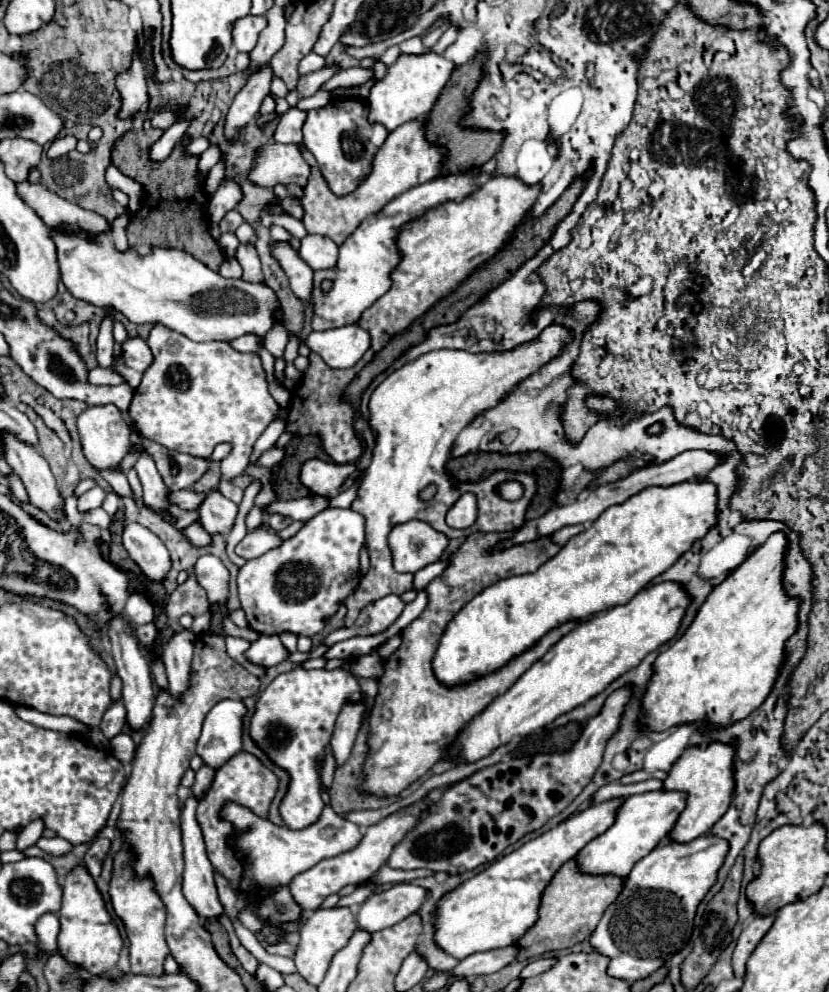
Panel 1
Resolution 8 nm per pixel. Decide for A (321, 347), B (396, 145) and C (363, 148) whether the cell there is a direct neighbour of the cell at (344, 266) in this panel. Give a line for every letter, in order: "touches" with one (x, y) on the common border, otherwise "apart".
A: touches (334, 328)
B: touches (384, 206)
C: apart

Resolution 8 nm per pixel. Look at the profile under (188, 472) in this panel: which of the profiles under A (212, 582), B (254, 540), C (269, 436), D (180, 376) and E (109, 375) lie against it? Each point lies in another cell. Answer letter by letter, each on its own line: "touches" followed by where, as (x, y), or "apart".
A: apart
B: apart
C: apart
D: touches (172, 449)
E: apart

